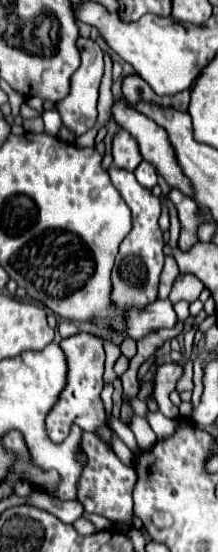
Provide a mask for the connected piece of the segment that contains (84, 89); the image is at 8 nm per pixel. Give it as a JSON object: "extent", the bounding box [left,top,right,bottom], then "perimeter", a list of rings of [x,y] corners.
{"extent":[56,37,104,137],"perimeter":[[[80,37],[78,39],[78,49],[82,55],[82,65],[78,67],[78,71],[70,77],[70,93],[56,103],[56,109],[62,117],[62,123],[66,129],[70,129],[76,137],[84,135],[84,131],[90,131],[96,125],[98,119],[98,111],[96,111],[96,103],[98,103],[98,87],[100,87],[100,79],[102,79],[102,71],[104,71],[104,63],[102,63],[102,49],[96,41]]]}

